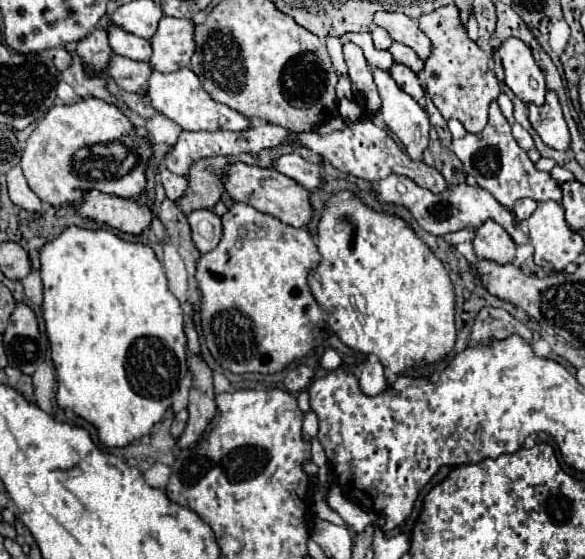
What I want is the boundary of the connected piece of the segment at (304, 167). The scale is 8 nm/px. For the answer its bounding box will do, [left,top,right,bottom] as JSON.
[272,155,322,189]

